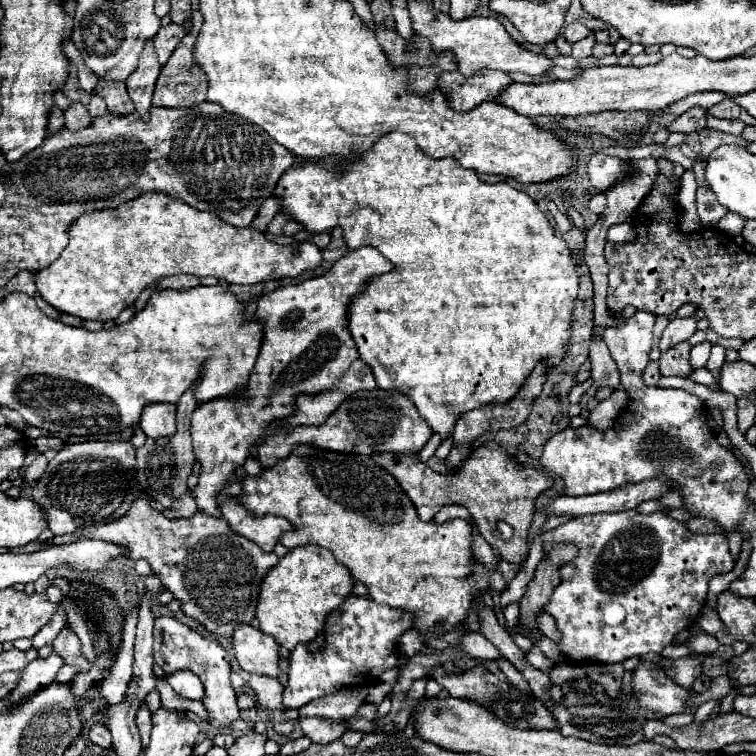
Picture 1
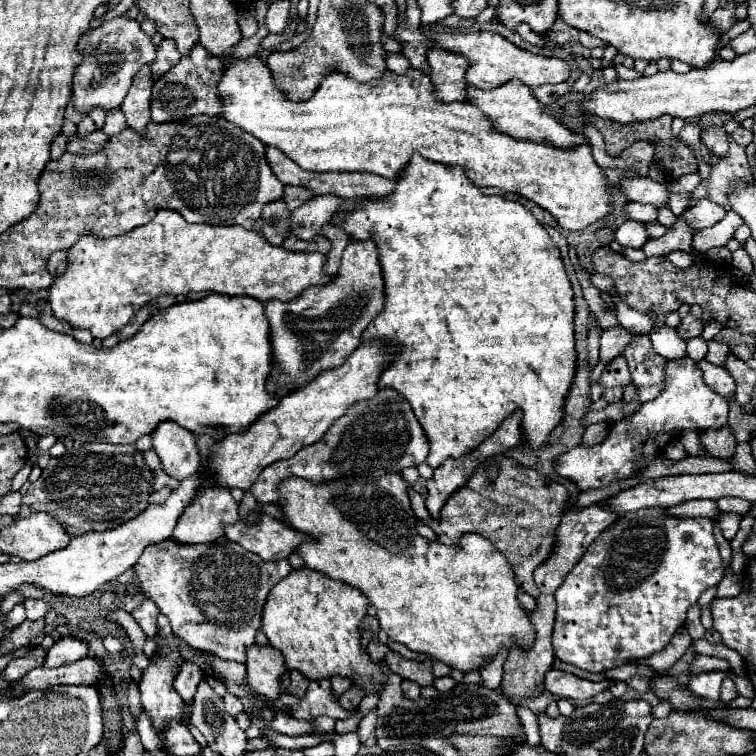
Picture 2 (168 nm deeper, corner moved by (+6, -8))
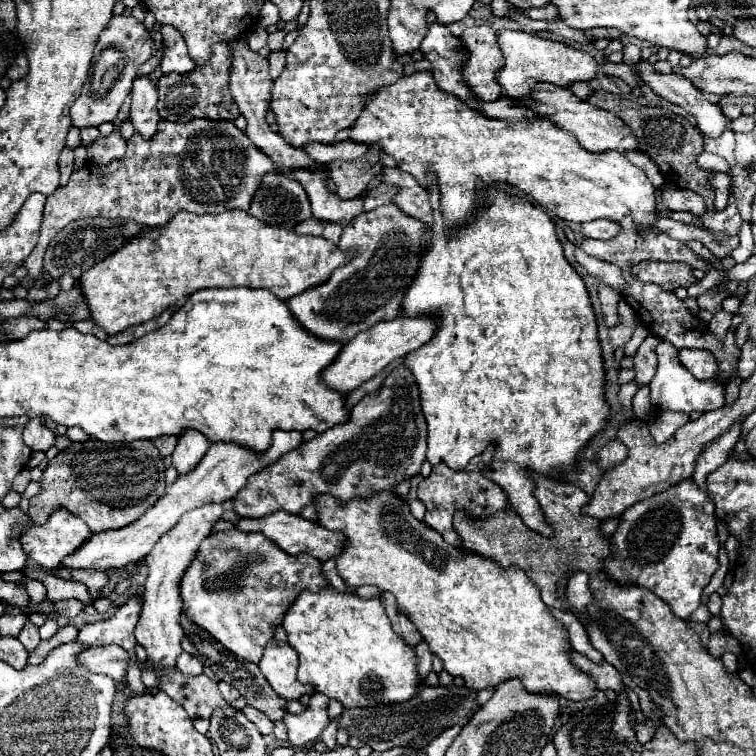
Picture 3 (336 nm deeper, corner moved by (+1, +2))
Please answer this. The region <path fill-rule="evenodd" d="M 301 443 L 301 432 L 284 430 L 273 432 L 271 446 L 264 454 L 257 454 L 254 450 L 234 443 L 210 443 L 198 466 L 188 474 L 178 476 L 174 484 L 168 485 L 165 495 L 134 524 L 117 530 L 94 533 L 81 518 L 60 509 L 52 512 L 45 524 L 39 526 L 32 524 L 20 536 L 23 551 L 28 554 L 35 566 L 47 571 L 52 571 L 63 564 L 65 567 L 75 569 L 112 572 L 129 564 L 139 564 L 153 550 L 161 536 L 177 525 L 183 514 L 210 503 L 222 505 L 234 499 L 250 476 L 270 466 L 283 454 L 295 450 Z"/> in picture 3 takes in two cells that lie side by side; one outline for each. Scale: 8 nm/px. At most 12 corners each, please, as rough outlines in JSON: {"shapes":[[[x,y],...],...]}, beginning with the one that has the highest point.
{"shapes":[[[273,432],[257,454],[210,443],[134,524],[94,533],[63,565],[112,572],[143,562],[183,514],[234,499],[301,443]],[[65,509],[20,536],[35,566],[52,571],[94,532]]]}

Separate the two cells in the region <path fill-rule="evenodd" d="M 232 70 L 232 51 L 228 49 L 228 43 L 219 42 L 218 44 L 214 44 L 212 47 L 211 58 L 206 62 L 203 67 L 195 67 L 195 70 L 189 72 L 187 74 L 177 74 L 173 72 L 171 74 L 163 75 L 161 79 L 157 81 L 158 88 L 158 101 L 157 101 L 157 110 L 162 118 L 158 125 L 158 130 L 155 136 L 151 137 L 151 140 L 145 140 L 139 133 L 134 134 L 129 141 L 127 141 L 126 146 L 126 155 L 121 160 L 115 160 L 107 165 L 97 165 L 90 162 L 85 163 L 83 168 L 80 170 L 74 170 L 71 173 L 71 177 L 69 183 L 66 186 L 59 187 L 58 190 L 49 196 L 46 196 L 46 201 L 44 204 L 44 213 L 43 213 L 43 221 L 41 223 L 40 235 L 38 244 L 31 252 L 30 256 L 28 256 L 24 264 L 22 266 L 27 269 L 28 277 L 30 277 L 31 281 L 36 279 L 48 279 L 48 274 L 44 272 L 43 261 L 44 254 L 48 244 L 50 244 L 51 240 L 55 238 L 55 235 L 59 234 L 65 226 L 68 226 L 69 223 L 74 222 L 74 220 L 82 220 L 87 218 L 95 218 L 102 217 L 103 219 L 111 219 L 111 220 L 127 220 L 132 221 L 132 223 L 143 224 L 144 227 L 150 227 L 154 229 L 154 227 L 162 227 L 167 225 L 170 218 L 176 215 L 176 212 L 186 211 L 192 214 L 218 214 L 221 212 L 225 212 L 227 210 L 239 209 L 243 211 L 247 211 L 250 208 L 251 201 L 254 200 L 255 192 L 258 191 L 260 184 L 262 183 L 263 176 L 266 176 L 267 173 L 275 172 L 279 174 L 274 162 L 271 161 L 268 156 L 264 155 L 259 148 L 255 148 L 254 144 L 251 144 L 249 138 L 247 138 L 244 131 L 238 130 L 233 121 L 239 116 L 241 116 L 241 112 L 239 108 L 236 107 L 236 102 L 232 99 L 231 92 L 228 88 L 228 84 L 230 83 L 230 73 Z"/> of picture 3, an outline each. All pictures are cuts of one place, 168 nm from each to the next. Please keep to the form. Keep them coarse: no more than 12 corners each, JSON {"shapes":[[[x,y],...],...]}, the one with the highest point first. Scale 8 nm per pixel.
{"shapes":[[[212,47],[203,67],[157,81],[170,122],[232,120],[232,51]],[[162,119],[46,196],[22,266],[74,220],[247,211],[279,174],[232,120]]]}

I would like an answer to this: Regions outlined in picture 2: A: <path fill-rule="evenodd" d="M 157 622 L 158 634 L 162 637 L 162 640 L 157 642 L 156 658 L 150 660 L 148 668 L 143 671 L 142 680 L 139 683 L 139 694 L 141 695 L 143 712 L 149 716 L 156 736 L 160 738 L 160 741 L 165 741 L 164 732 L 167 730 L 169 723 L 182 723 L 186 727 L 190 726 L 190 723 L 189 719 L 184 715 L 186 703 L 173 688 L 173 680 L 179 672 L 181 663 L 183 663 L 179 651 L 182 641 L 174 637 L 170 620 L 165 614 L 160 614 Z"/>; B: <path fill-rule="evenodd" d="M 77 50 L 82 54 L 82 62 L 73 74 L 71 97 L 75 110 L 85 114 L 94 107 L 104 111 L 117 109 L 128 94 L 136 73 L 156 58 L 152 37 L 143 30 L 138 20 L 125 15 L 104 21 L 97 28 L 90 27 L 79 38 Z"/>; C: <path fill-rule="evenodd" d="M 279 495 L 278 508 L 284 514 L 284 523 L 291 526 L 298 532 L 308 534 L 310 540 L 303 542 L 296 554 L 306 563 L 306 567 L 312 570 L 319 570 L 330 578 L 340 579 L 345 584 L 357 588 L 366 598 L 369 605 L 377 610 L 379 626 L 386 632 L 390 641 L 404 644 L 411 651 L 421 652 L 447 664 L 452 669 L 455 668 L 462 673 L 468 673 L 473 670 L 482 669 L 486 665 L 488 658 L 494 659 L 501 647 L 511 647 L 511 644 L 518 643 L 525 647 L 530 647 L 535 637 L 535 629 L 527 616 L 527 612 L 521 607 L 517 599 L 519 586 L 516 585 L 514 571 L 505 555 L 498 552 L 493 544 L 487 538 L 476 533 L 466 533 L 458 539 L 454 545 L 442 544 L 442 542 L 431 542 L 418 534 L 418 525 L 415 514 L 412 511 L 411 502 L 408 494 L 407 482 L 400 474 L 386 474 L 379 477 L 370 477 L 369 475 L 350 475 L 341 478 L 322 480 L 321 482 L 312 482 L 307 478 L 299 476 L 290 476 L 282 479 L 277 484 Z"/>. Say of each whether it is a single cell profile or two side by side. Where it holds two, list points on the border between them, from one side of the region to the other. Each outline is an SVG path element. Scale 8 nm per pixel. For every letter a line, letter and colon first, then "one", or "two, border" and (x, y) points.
A: one
B: one
C: one

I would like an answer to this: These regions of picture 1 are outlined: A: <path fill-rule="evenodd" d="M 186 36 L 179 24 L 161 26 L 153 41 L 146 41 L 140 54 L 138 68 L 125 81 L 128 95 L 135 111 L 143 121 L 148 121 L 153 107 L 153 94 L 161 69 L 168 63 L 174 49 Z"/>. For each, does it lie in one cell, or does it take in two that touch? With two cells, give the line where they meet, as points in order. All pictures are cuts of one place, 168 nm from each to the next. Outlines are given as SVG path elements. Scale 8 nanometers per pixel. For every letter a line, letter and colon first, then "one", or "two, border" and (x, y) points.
A: two, border (153, 41), (157, 61), (162, 67)

